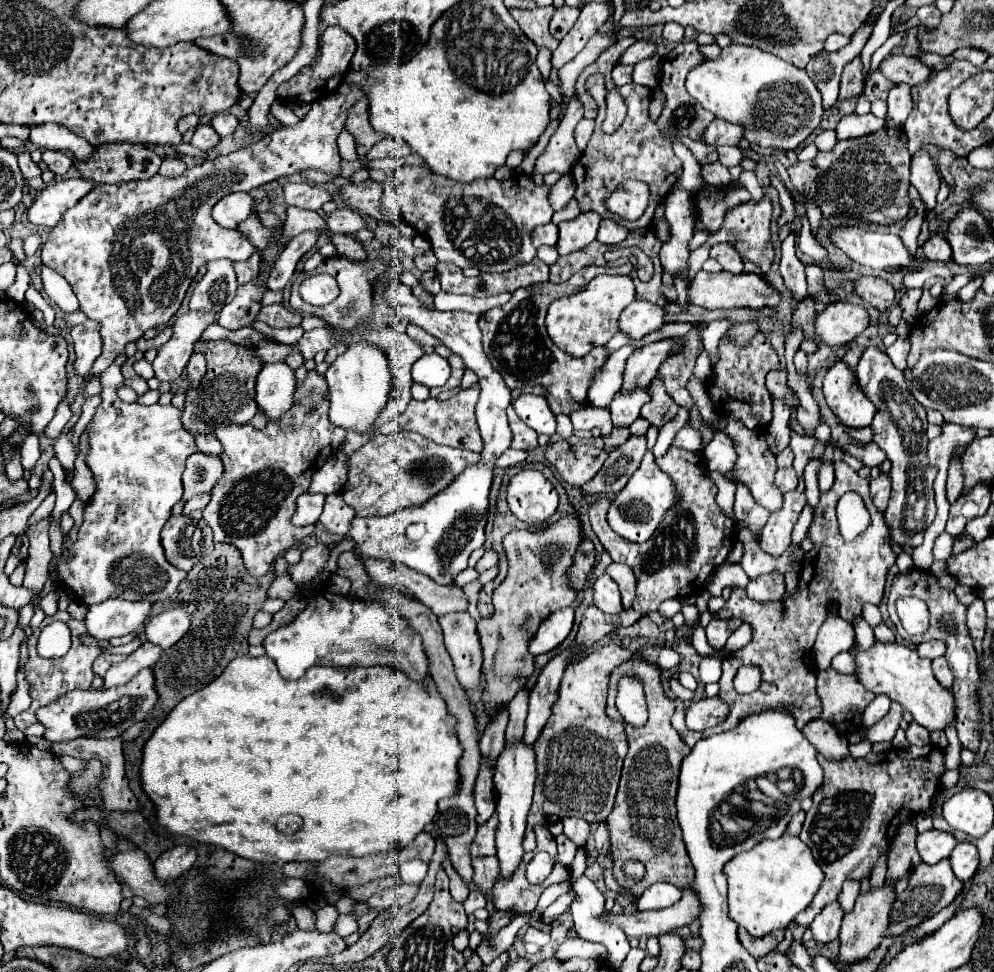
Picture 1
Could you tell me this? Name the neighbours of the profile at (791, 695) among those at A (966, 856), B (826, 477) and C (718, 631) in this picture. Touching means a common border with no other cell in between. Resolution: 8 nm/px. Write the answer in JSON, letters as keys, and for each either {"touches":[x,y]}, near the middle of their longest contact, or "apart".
{"A":"apart","B":{"touches":[833,481]},"C":{"touches":[729,619]}}

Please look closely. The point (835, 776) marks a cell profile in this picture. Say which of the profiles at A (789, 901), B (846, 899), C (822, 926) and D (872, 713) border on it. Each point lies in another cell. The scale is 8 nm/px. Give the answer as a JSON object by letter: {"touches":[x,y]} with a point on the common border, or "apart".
{"A":{"touches":[820,882]},"B":{"touches":[844,882]},"C":{"touches":[820,911]},"D":"apart"}

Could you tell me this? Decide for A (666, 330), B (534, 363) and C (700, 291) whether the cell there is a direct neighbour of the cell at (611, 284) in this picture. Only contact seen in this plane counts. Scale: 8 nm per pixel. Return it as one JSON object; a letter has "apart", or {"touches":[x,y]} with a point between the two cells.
{"A":"apart","B":{"touches":[545,325]},"C":"apart"}

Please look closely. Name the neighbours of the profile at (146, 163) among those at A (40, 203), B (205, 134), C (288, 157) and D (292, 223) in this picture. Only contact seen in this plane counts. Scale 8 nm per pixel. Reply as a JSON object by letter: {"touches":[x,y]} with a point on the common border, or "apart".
{"A":{"touches":[87,179]},"B":"apart","C":{"touches":[126,181]},"D":"apart"}

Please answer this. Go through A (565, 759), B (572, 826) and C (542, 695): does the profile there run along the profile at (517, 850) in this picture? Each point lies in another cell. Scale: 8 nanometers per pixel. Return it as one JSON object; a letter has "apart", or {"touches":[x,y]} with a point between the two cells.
{"A":{"touches":[534,786]},"B":"apart","C":{"touches":[526,744]}}

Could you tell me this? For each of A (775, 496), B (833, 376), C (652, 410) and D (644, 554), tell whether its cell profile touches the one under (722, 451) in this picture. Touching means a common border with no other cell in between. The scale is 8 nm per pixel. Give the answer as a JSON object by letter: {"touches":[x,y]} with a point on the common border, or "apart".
{"A":{"touches":[733,446]},"B":"apart","C":"apart","D":{"touches":[702,461]}}

